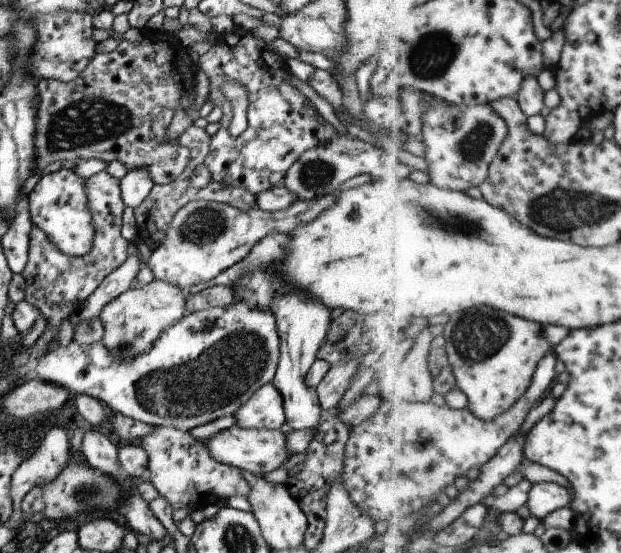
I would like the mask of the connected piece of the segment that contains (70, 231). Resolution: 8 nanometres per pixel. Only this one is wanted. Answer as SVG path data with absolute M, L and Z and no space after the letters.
M59 169L41 176L24 202L34 226L41 228L59 251L82 256L90 250L93 237L92 219L86 206L83 179L70 169Z

